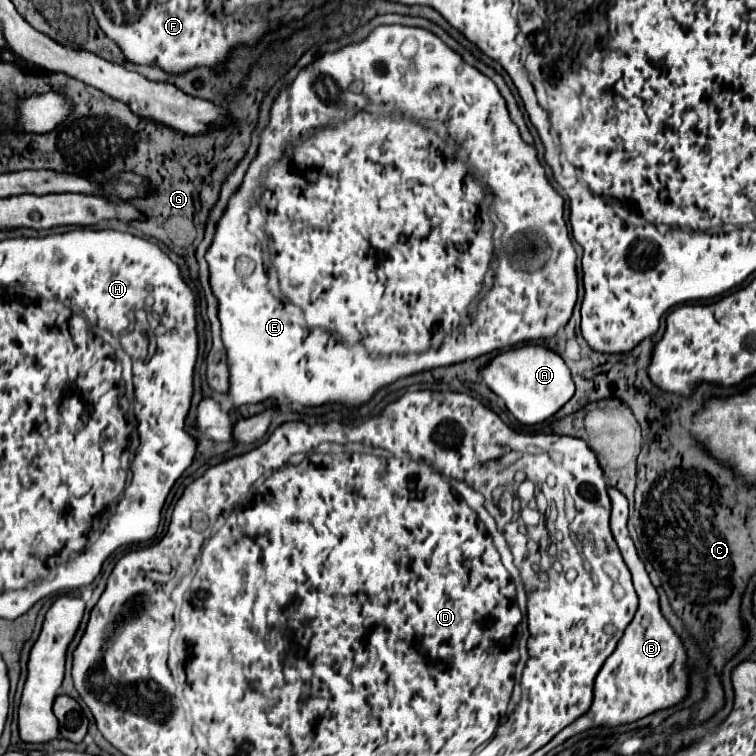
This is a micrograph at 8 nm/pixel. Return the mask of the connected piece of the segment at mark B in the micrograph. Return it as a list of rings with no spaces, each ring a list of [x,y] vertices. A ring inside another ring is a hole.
[[[609,487],[609,497],[613,503],[611,513],[611,531],[613,537],[621,549],[621,555],[633,573],[635,591],[639,595],[639,609],[633,619],[633,623],[627,627],[625,635],[621,637],[615,653],[605,661],[601,667],[597,679],[595,679],[595,697],[591,703],[591,709],[579,717],[575,723],[565,727],[557,739],[553,739],[553,749],[571,739],[573,735],[585,733],[595,727],[619,727],[633,721],[639,721],[655,711],[675,707],[677,703],[685,701],[689,695],[689,665],[687,665],[687,649],[683,645],[683,639],[671,629],[667,619],[663,617],[659,609],[659,595],[653,587],[643,561],[637,555],[637,549],[633,545],[633,539],[627,531],[627,517],[629,517],[629,503],[625,495],[613,487]],[[675,665],[675,671],[673,671]]]

